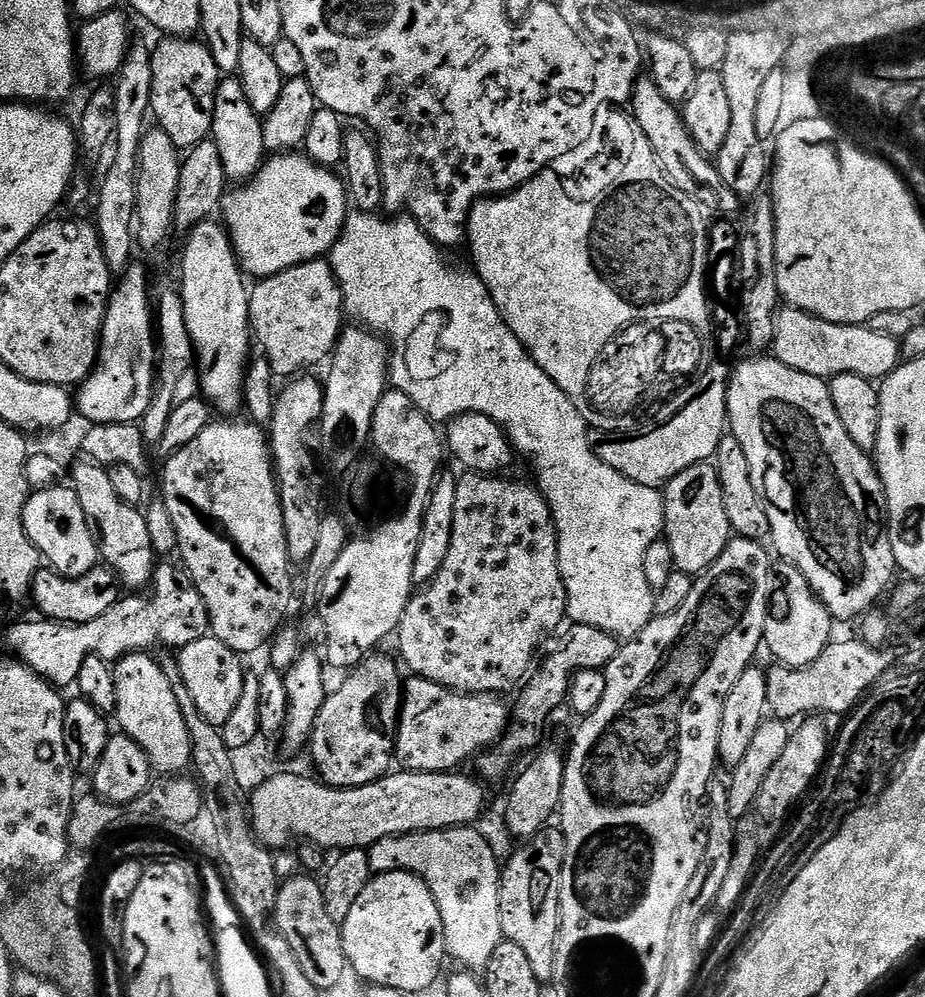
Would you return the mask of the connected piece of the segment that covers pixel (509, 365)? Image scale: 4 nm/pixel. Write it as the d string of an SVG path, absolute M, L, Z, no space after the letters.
M349 211L340 230L340 236L331 250L330 263L336 275L336 281L339 282L342 290L345 313L351 319L353 316L356 319L353 321L359 322L369 332L375 332L377 336L390 342L391 387L397 392L406 394L406 398L410 398L410 402L414 402L414 406L418 406L418 410L422 410L422 414L426 414L434 422L441 422L440 420L448 422L455 417L464 415L466 412L477 412L483 416L489 416L503 430L508 438L509 445L517 453L520 451L532 463L532 468L536 471L537 481L535 480L535 483L543 492L544 499L547 500L552 511L552 520L556 523L556 537L558 538L560 573L564 579L566 594L568 595L567 619L572 624L598 626L598 630L606 630L610 635L617 638L631 638L638 635L653 620L656 611L654 590L650 586L650 582L646 582L646 570L642 565L646 559L646 550L650 550L650 546L654 546L654 542L661 539L664 530L663 495L655 488L642 486L638 482L618 474L618 470L610 470L610 466L606 466L606 462L602 462L602 458L598 458L598 454L594 454L590 439L590 425L584 421L582 414L578 414L576 409L577 401L562 390L558 390L558 386L548 377L546 370L542 370L542 366L534 363L530 353L522 346L522 342L510 330L510 326L506 326L504 319L500 317L498 306L494 306L486 286L480 281L480 277L476 275L475 271L467 270L468 272L463 272L460 268L448 268L447 262L444 261L445 253L440 245L434 243L424 233L422 226L418 226L418 222L412 219L411 216L396 214L391 218L384 218L388 220L379 220L378 217L379 215L370 212Z

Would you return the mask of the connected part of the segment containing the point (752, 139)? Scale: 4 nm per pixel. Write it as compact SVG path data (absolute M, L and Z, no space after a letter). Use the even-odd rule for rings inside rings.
M772 28L752 29L747 32L733 32L728 37L730 46L726 49L726 62L719 68L726 82L726 95L730 97L730 130L726 134L726 142L720 152L715 153L714 163L718 174L722 174L722 182L734 190L741 198L761 195L763 186L770 176L770 152L764 149L765 141L758 130L758 98L764 94L770 74L777 71L788 52L786 38Z

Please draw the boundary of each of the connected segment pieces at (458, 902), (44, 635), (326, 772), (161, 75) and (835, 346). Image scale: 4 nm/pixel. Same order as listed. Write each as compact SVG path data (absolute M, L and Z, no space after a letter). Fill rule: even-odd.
M476 826L443 828L433 832L411 832L405 836L382 838L367 849L373 873L393 869L421 876L438 902L442 914L444 950L464 970L483 970L503 942L500 913L501 861L496 861L492 844Z
M160 562L155 565L155 572L150 583L149 596L147 594L125 595L106 614L98 614L85 624L70 624L59 620L24 620L21 624L12 622L7 625L8 633L4 636L4 644L9 648L11 655L20 663L25 664L30 670L34 670L43 680L57 689L64 690L67 684L75 685L79 678L79 670L82 669L82 662L91 655L96 655L107 662L121 660L122 657L130 655L132 652L148 652L155 644L165 644L168 650L179 650L190 646L190 642L198 642L198 638L209 635L208 611L206 602L202 602L202 594L192 585L191 578L183 567L168 564L172 562Z
M370 654L361 664L347 673L344 685L337 692L329 691L324 705L314 722L310 753L316 763L319 779L329 788L357 788L389 775L396 751L396 725L400 718L400 705L404 699L404 684L400 680L402 668L395 659L381 654Z
M164 38L152 53L152 110L155 123L178 150L197 148L212 135L214 98L222 79L207 44L196 38Z
M781 307L776 314L771 351L790 370L802 370L819 380L831 381L838 374L858 374L873 382L883 382L902 363L901 341L886 338L863 324L826 322L797 308Z

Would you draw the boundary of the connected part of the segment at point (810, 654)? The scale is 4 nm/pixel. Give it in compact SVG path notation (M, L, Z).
M784 562L775 569L772 602L768 606L768 621L764 644L785 668L805 668L812 664L833 639L834 621L826 607L810 586L810 582L794 565Z

